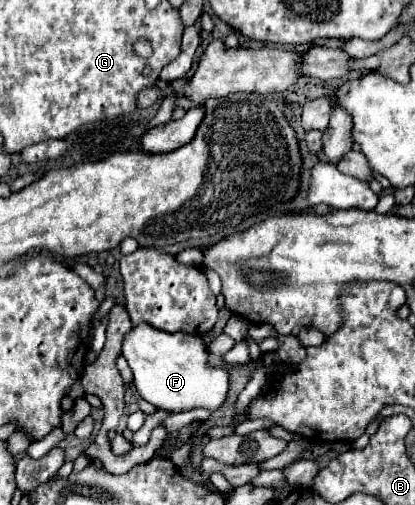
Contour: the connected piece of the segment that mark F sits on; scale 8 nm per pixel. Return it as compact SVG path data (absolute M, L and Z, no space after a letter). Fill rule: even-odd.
M137 325L133 327L123 343L123 357L127 359L129 367L133 369L135 375L135 389L139 391L139 395L153 403L157 409L163 411L171 411L171 413L181 413L181 411L189 411L189 409L221 409L225 399L227 399L227 391L229 391L229 371L227 369L215 369L209 363L209 351L205 341L199 335L189 335L189 333L165 333L159 331L151 325Z

